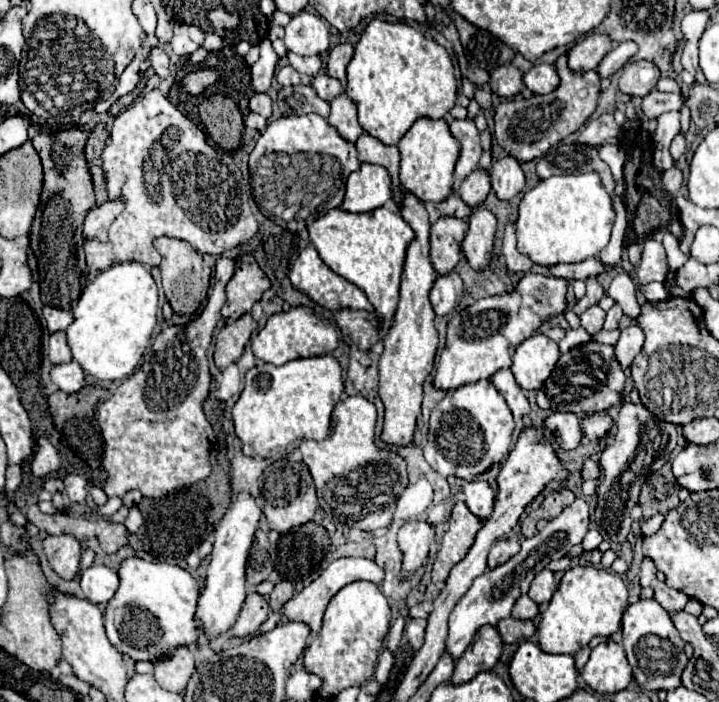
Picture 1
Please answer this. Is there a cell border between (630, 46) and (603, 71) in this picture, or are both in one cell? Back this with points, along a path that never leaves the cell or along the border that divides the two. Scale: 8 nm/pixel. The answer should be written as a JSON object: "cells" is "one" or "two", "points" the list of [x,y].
{"cells":"one","points":[[616,59]]}

